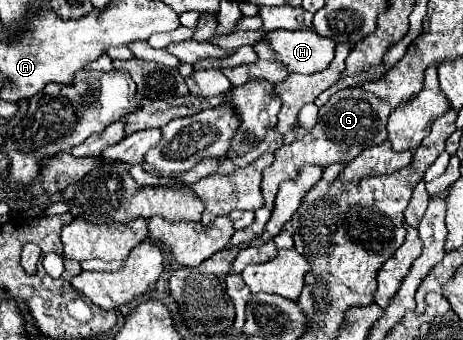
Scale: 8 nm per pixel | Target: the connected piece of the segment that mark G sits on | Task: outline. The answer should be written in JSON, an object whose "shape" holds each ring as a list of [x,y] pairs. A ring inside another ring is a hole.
{"shape":[[[351,87],[351,89],[343,89],[337,91],[335,95],[331,95],[331,99],[319,109],[319,121],[315,125],[315,129],[305,135],[301,141],[293,141],[289,145],[281,145],[275,151],[275,161],[263,171],[263,197],[265,197],[265,205],[261,209],[255,211],[255,221],[245,227],[239,229],[233,237],[231,237],[231,245],[229,247],[239,247],[243,243],[251,243],[257,237],[263,235],[265,225],[271,217],[273,205],[275,205],[275,195],[277,195],[277,187],[281,181],[287,179],[295,179],[295,175],[299,173],[299,167],[303,165],[323,165],[329,167],[333,161],[351,161],[355,159],[355,155],[359,155],[359,151],[371,147],[371,145],[379,145],[387,139],[387,117],[391,113],[391,105],[385,103],[383,99],[379,99],[377,95],[371,95],[367,91],[363,91],[361,87]]]}

